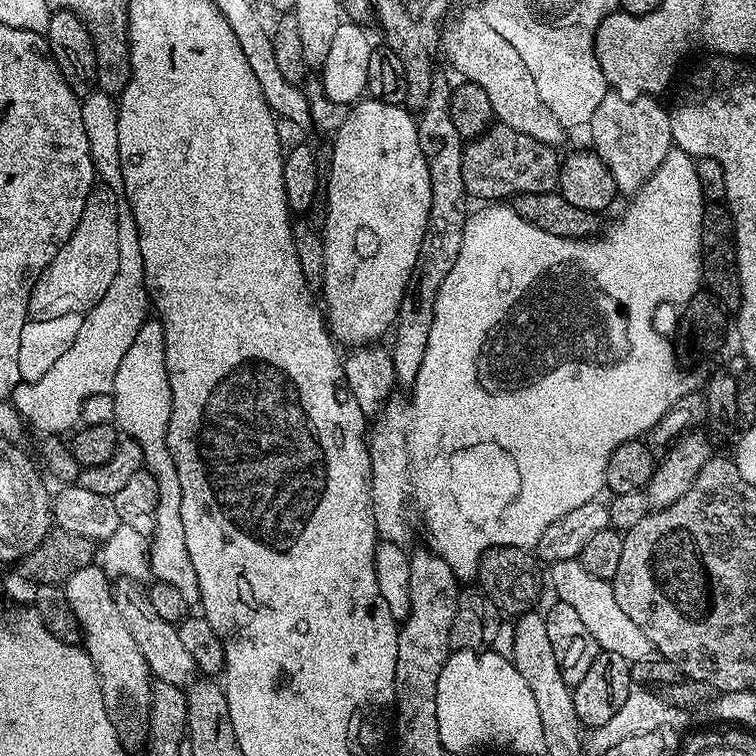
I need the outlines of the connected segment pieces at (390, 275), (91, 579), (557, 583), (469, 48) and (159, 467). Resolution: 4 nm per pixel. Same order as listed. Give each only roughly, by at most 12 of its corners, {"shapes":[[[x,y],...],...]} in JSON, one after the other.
{"shapes":[[[351,105],[332,140],[326,323],[391,329],[430,214],[407,107]],[[93,562],[62,587],[125,745],[148,738],[154,677]],[[579,559],[551,565],[556,600],[570,602],[605,652],[647,660],[654,649],[618,606],[609,581]],[[464,12],[442,32],[449,62],[482,86],[497,121],[560,146],[518,50]],[[145,320],[118,366],[114,424],[159,483],[151,575],[185,594],[198,574],[165,442],[164,326]]]}

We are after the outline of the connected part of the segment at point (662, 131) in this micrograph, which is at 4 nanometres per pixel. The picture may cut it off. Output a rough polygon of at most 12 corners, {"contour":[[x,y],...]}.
{"contour":[[609,91],[590,121],[617,193],[635,194],[674,146],[669,109]]}

